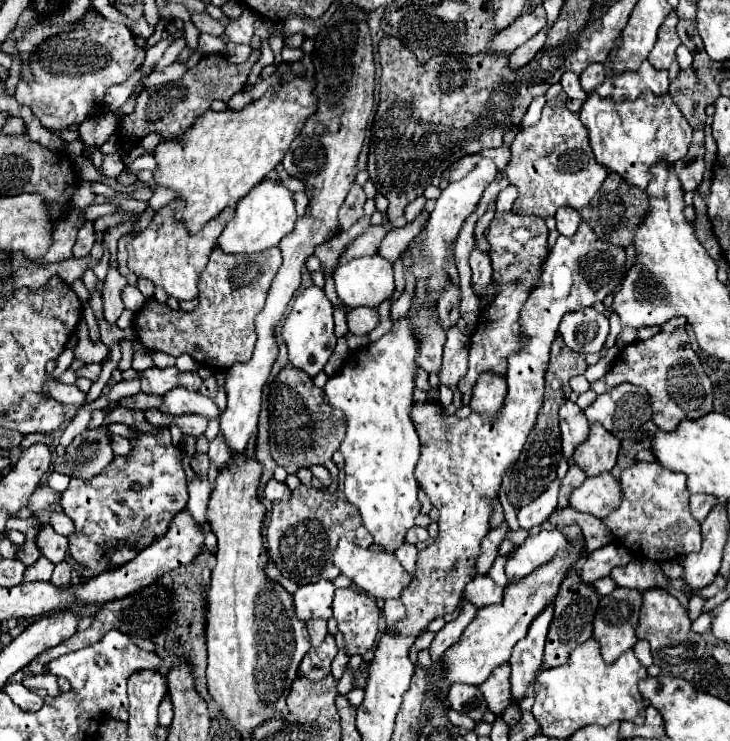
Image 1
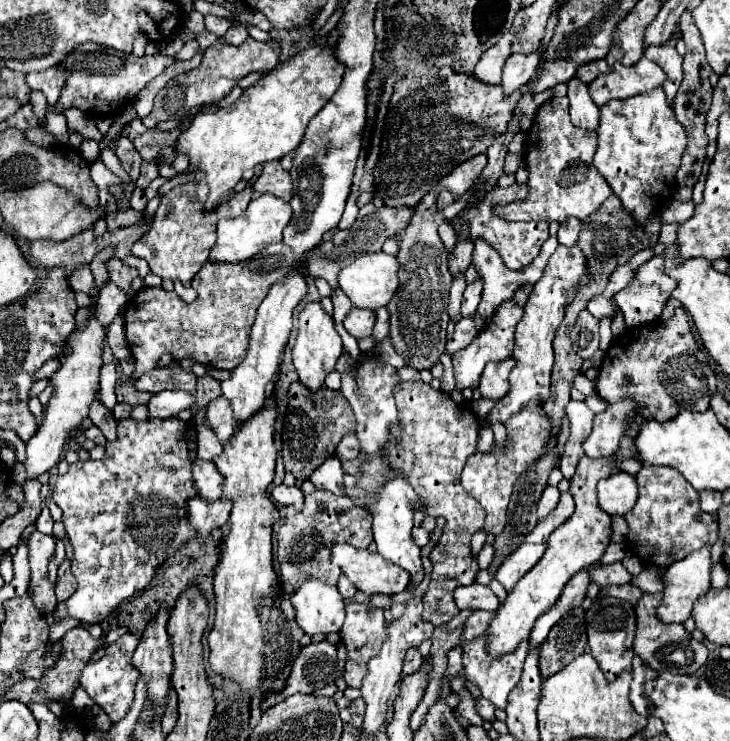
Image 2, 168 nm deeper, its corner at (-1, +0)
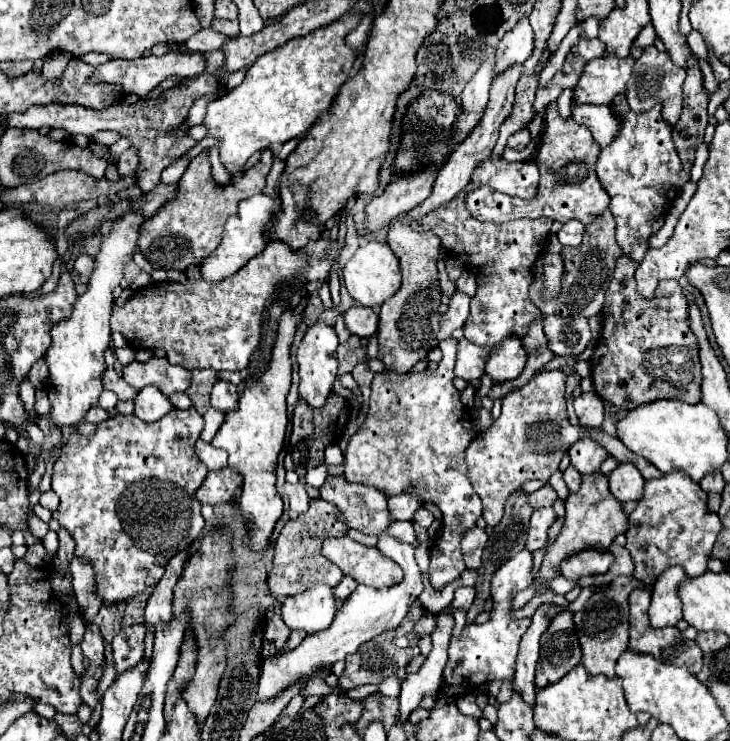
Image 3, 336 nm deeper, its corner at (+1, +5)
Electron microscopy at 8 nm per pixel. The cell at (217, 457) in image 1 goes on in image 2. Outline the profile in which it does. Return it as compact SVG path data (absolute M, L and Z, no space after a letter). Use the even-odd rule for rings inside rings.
M219 397L209 403L207 407L207 419L211 421L211 427L221 443L227 443L235 433L235 419L231 415L231 405L225 397Z

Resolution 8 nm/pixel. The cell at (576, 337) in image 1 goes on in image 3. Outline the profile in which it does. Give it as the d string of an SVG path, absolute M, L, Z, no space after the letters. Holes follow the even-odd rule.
M551 314L543 318L543 326L547 336L547 346L557 356L581 354L591 340L589 322L581 316L561 318L557 314Z

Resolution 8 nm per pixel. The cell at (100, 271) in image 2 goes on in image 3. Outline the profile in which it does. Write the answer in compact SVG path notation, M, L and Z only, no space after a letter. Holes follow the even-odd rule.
M129 210L123 212L113 224L113 230L109 236L103 238L101 252L95 258L95 270L89 280L89 288L83 296L79 296L73 304L73 312L69 318L53 324L51 328L51 346L45 354L45 362L49 366L49 378L45 382L45 390L51 400L51 426L75 426L85 412L97 404L103 384L101 376L105 370L103 352L111 344L111 328L109 328L109 316L113 308L113 288L119 286L123 278L123 266L133 260L133 254L137 252L137 240L139 240L139 228L143 224L145 216L141 210Z

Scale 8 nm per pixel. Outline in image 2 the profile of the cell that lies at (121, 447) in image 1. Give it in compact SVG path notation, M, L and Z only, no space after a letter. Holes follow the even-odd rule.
M95 399L91 403L88 417L93 421L95 427L99 427L103 431L107 441L115 441L117 439L117 421L111 417L111 411L101 401Z

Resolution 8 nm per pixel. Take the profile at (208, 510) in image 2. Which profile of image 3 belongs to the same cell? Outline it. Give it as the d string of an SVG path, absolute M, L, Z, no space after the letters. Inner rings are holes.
M227 466L225 470L207 472L205 482L197 490L197 500L201 504L217 506L239 498L239 494L241 494L241 474L237 474L237 470L229 470Z

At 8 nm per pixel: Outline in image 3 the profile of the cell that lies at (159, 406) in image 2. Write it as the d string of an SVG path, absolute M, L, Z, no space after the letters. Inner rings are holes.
M145 386L143 390L139 390L133 404L135 404L135 416L141 418L143 422L157 422L159 418L163 418L173 410L169 398L161 394L155 386Z

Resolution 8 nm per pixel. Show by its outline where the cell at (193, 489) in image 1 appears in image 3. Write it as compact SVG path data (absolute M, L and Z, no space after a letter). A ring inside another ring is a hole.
M201 438L195 444L197 448L197 456L201 458L201 462L209 468L209 470L221 470L227 466L227 454L225 450L217 450L215 446L211 446L209 442L203 442Z

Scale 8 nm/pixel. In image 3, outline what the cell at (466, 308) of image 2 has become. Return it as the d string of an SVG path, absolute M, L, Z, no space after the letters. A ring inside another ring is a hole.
M455 292L451 302L449 302L449 310L441 316L441 326L439 326L439 334L437 338L439 340L445 340L445 338L451 338L451 332L455 328L461 328L469 316L469 302L471 298L465 296L463 292Z

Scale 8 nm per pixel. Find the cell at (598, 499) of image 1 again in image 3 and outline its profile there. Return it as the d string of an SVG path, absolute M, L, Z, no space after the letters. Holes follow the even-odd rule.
M619 464L609 474L609 488L611 488L613 496L621 502L641 500L643 484L645 484L645 478L639 474L639 470L633 464Z

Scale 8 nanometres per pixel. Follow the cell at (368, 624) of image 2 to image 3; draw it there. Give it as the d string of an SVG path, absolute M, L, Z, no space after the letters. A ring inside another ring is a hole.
M415 602L415 604L411 605L408 615L401 622L401 626L397 626L397 630L379 634L379 636L373 638L371 642L363 644L355 656L345 658L345 670L343 670L343 674L339 676L339 686L345 688L345 690L349 690L349 688L363 686L363 684L379 684L379 682L383 682L387 676L397 676L397 678L403 682L405 676L407 676L407 672L405 672L407 662L409 662L413 656L419 656L419 654L421 654L421 650L419 650L419 646L417 646L419 636L415 634L413 628L421 616L422 610L422 604ZM369 648L373 648L373 656L367 656Z

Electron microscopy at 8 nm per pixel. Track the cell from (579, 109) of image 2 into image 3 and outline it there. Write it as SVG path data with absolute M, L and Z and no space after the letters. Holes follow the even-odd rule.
M581 104L581 106L573 106L573 120L579 124L585 124L591 134L593 140L605 148L609 142L613 142L613 138L617 138L621 124L613 118L609 106L591 106L591 104Z

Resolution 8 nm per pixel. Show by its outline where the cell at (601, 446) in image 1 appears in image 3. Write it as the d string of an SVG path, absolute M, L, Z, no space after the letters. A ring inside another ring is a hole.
M591 474L591 476L583 476L583 484L581 490L575 494L569 494L567 502L565 502L565 524L561 534L557 536L555 544L549 546L541 570L539 570L539 578L535 582L541 580L551 580L555 576L559 576L559 564L563 558L577 554L581 550L589 550L595 544L601 548L609 548L609 544L615 540L617 534L625 534L625 530L629 528L629 518L623 512L623 504L617 502L617 498L613 498L613 494L609 494L609 484L607 484L607 476L603 474Z

